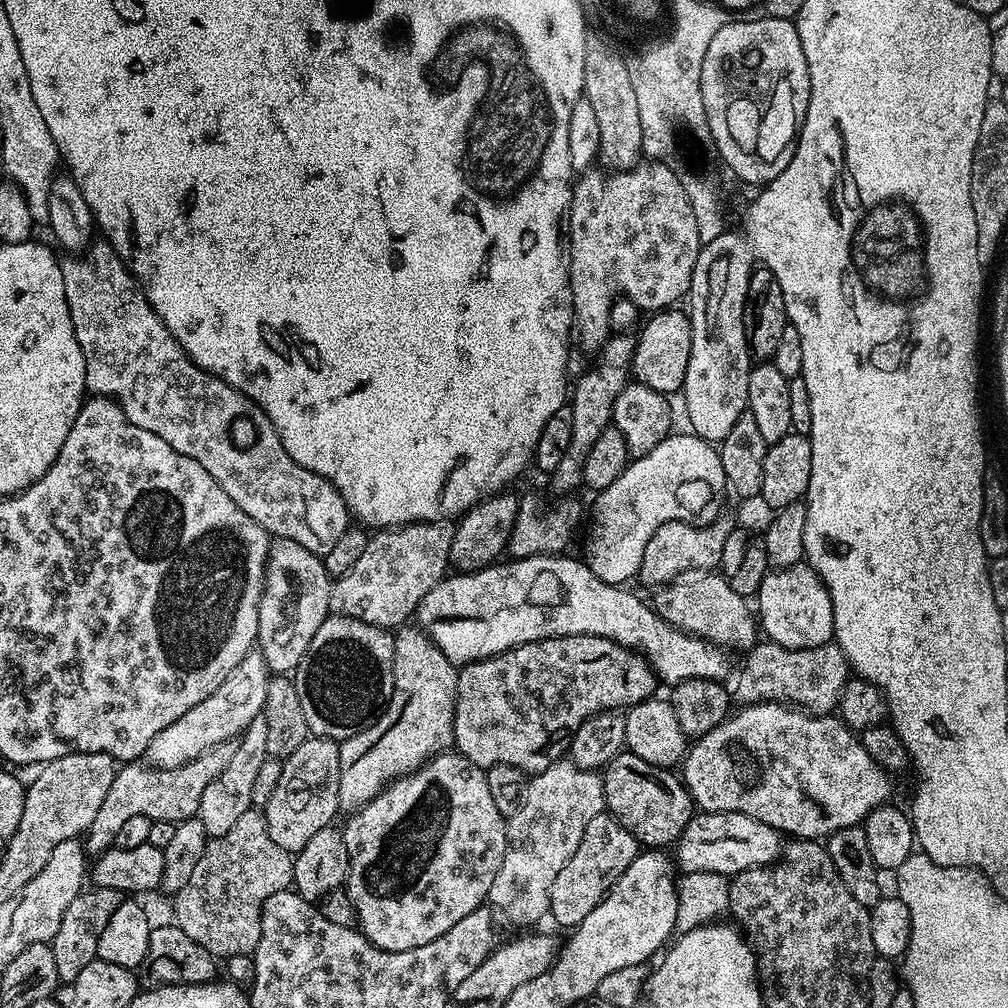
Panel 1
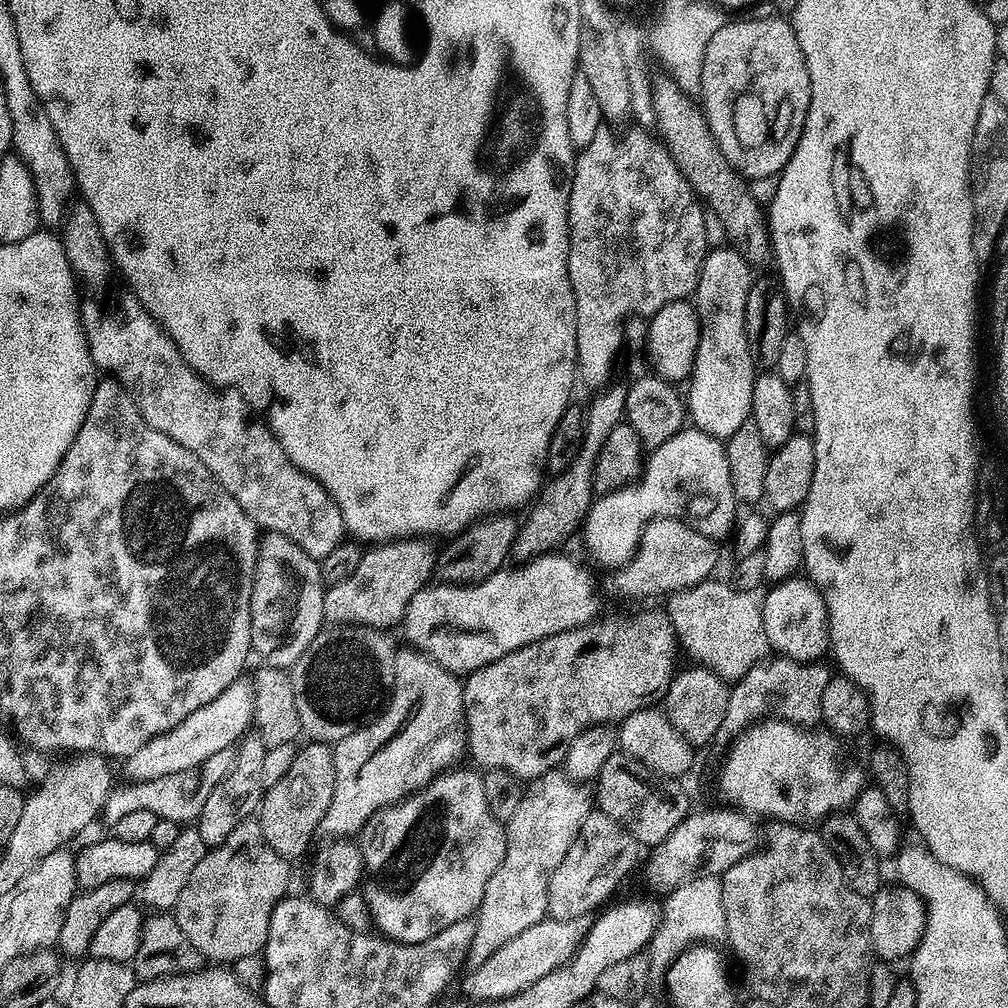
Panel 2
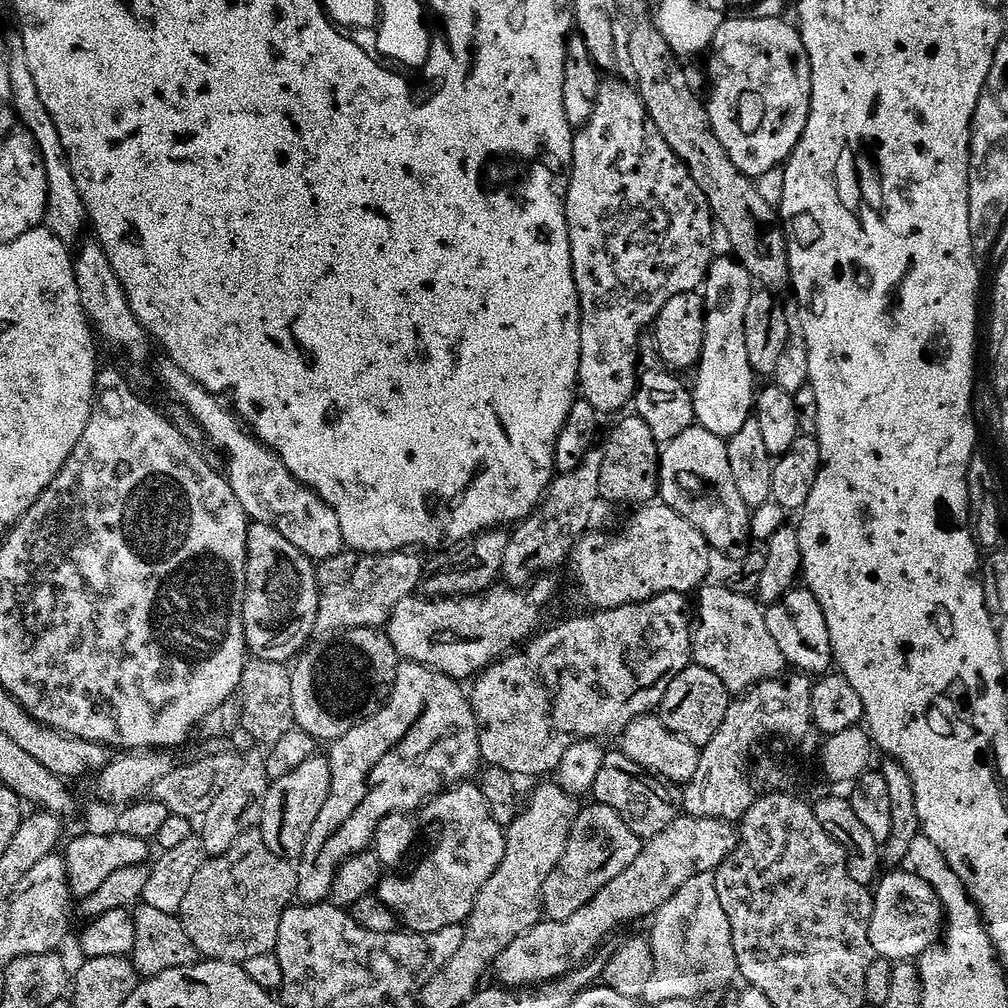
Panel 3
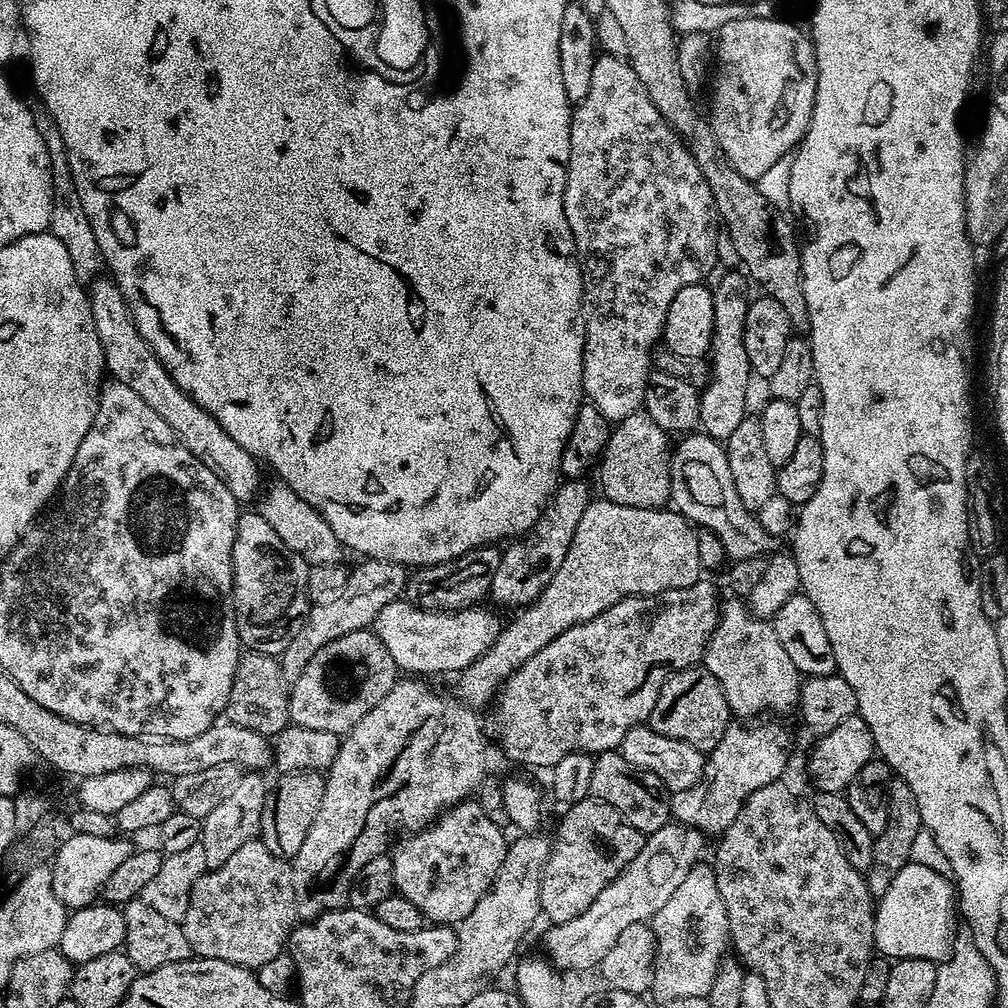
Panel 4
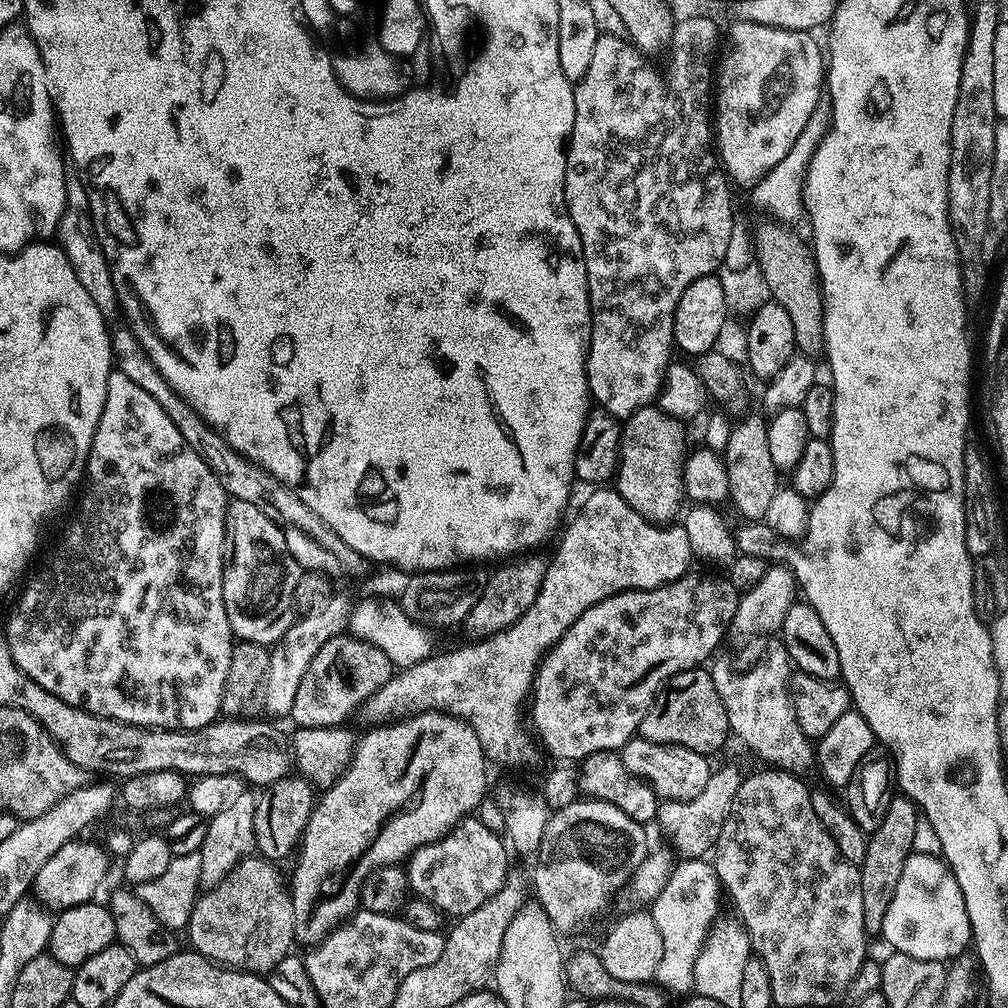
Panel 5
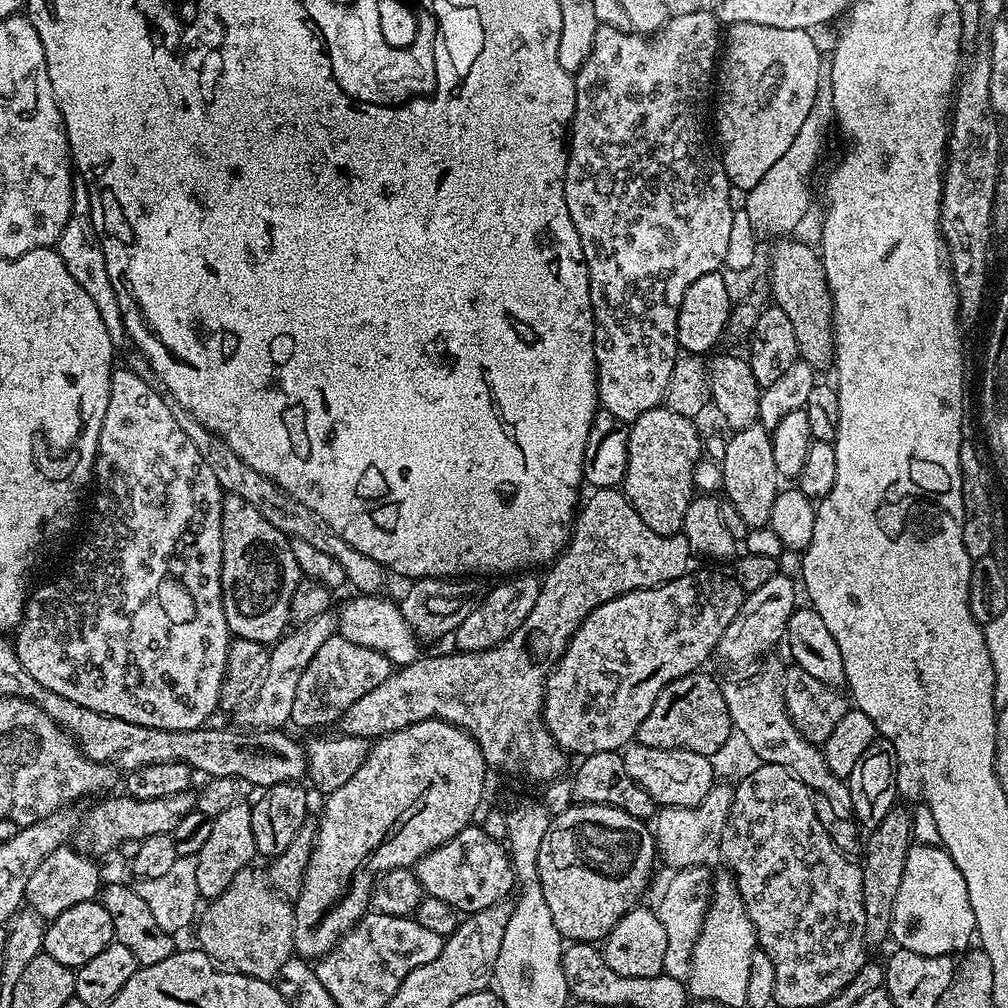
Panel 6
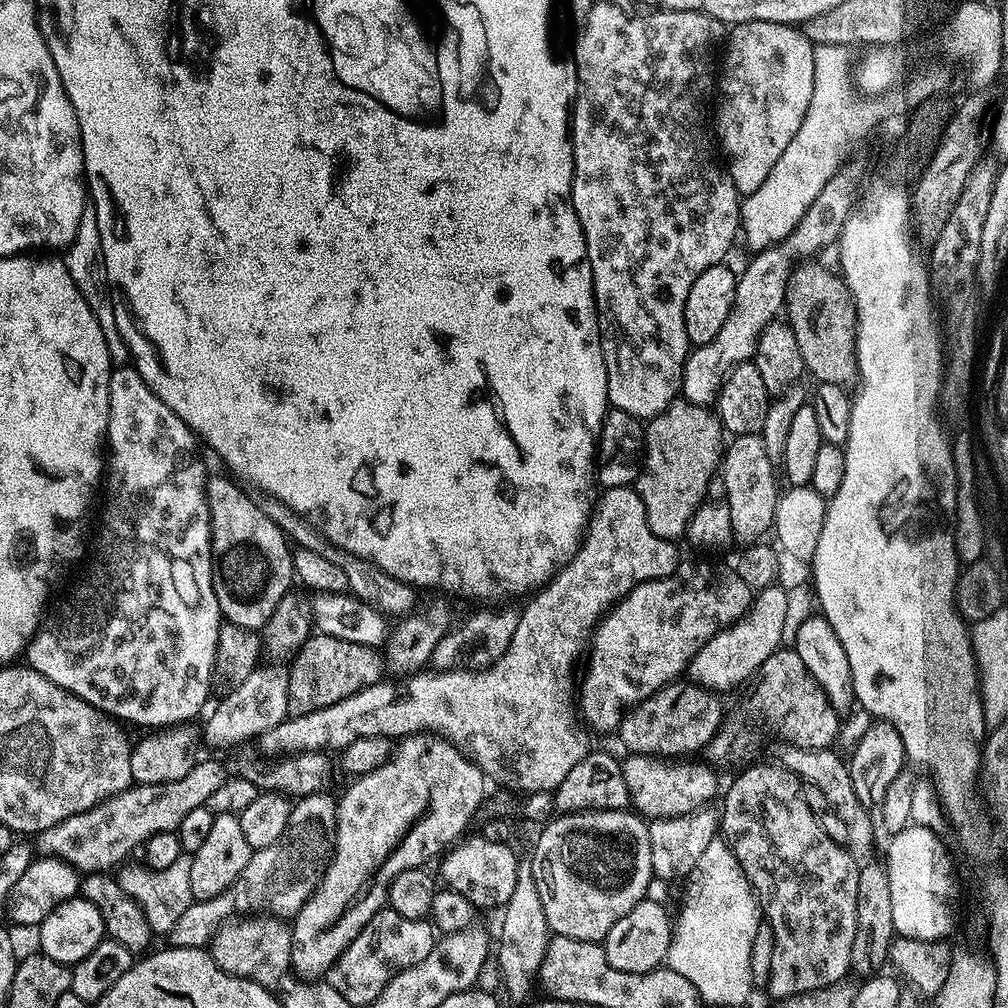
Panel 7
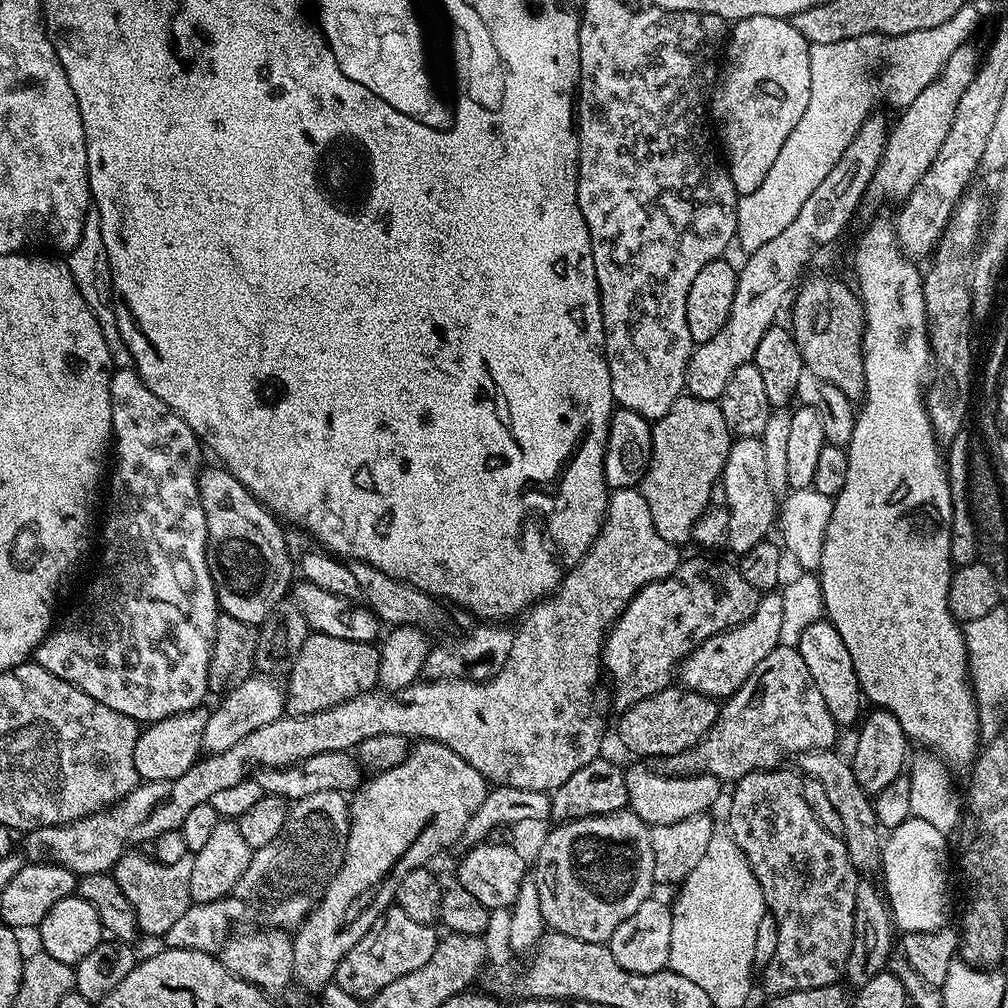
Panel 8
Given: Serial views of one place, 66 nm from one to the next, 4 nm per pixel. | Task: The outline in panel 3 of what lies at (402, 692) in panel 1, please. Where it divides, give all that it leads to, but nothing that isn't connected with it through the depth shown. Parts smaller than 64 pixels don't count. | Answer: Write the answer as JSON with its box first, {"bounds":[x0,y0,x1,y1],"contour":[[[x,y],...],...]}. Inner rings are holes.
{"bounds":[295,659,481,904],"contour":[[[401,659],[396,665],[392,693],[372,716],[360,720],[346,734],[331,741],[326,755],[330,766],[330,794],[310,826],[306,846],[295,861],[296,895],[301,904],[319,904],[329,899],[332,880],[347,856],[365,851],[376,834],[378,822],[391,812],[411,812],[445,788],[467,781],[481,767],[474,710],[469,693],[461,681],[425,664]]]}

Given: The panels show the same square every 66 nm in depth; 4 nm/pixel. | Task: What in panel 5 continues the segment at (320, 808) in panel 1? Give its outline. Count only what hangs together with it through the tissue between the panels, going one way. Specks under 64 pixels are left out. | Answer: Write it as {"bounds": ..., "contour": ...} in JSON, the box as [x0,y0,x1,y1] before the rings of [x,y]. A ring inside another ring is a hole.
{"bounds":[254,774,318,862],"contour":[[[299,774],[286,775],[278,782],[267,785],[261,792],[264,793],[259,793],[254,810],[256,848],[265,860],[281,862],[280,860],[286,859],[288,855],[291,857],[303,841],[312,811],[316,809],[318,792],[310,781]]]}

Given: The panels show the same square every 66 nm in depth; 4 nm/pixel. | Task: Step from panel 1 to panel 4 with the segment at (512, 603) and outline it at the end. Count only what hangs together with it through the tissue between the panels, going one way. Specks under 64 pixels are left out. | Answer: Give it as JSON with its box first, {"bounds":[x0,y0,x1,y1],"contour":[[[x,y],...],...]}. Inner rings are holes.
{"bounds":[371,598,502,678],"contour":[[[406,598],[386,602],[376,612],[371,631],[390,650],[397,669],[404,674],[415,674],[420,678],[432,678],[435,672],[459,674],[471,664],[498,638],[502,620],[484,606],[459,608],[456,612],[431,612],[414,606]]]}

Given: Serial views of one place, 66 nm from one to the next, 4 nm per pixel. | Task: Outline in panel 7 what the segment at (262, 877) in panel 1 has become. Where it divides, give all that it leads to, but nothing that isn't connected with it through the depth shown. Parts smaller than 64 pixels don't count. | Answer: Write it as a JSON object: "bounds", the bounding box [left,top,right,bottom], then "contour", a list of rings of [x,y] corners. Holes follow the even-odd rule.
{"bounds":[210,914,292,986],"contour":[[[244,914],[241,920],[229,918],[220,925],[210,945],[212,961],[224,972],[265,986],[279,985],[292,966],[292,929],[281,917],[273,914]]]}

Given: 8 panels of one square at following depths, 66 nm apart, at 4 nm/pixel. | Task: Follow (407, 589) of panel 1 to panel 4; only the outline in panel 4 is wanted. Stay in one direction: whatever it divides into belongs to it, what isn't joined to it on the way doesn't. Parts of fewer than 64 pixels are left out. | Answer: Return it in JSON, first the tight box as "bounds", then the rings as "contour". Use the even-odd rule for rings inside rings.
{"bounds":[278,558,409,682],"contour":[[[367,558],[359,561],[361,564],[349,571],[346,578],[346,587],[339,591],[335,600],[312,604],[308,615],[304,617],[298,634],[290,638],[290,646],[280,653],[278,659],[280,670],[286,681],[291,682],[306,670],[306,662],[326,646],[326,642],[334,642],[334,638],[342,638],[342,634],[354,634],[365,631],[376,619],[376,612],[386,602],[394,602],[405,595],[409,573],[405,565],[392,564],[388,560],[370,560]]]}

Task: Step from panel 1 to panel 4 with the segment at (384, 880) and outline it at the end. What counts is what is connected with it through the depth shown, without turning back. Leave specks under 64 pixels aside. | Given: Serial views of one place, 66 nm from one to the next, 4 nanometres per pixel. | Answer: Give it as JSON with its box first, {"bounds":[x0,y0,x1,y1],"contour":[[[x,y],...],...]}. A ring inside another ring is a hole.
{"bounds":[391,798,509,926],"contour":[[[469,798],[461,804],[455,804],[453,808],[447,808],[427,828],[405,835],[400,838],[404,840],[397,839],[391,845],[395,891],[409,899],[424,916],[425,921],[433,925],[459,926],[466,914],[470,914],[470,910],[478,906],[478,898],[486,894],[502,866],[502,858],[506,858],[509,841],[504,840],[504,833],[506,832],[503,827],[490,822],[490,818],[475,799]]]}

